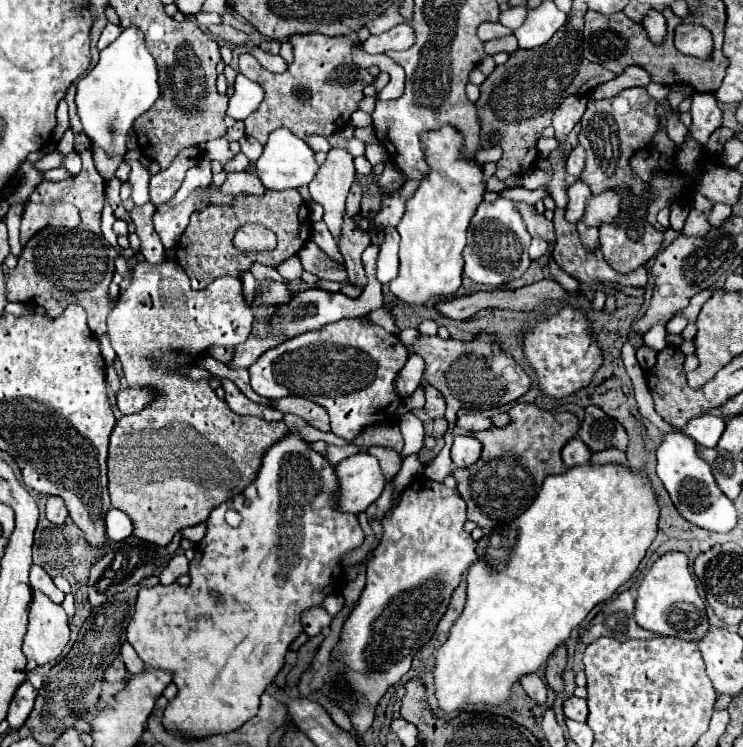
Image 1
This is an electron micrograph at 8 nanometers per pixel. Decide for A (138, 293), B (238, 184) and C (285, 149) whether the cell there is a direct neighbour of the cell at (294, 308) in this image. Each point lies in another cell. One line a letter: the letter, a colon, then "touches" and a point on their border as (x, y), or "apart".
A: touches (253, 322)
B: apart
C: apart

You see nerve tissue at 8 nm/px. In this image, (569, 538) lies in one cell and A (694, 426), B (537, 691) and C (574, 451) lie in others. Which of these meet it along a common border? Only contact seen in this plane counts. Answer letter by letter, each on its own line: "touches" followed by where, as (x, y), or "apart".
A: apart
B: touches (525, 674)
C: touches (578, 465)

